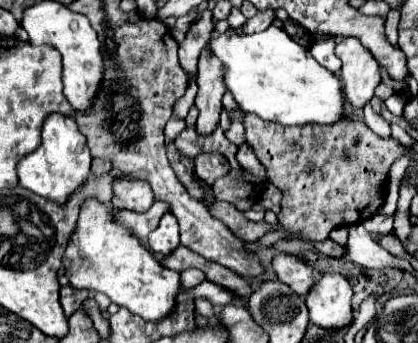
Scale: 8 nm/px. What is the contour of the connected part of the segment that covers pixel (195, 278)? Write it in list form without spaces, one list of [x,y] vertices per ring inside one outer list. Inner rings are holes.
[[[188,269],[188,271],[182,271],[180,275],[182,275],[182,287],[184,289],[190,289],[190,287],[194,287],[206,279],[204,273],[198,269]]]

